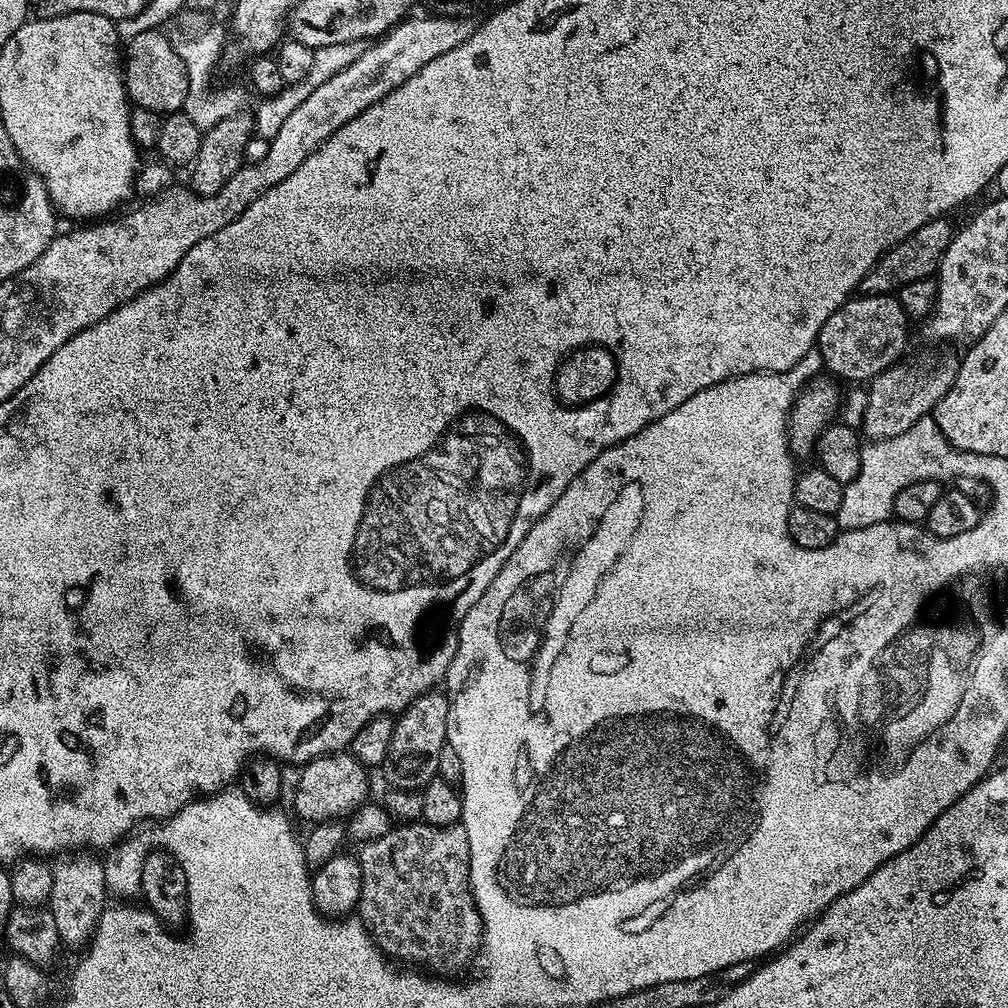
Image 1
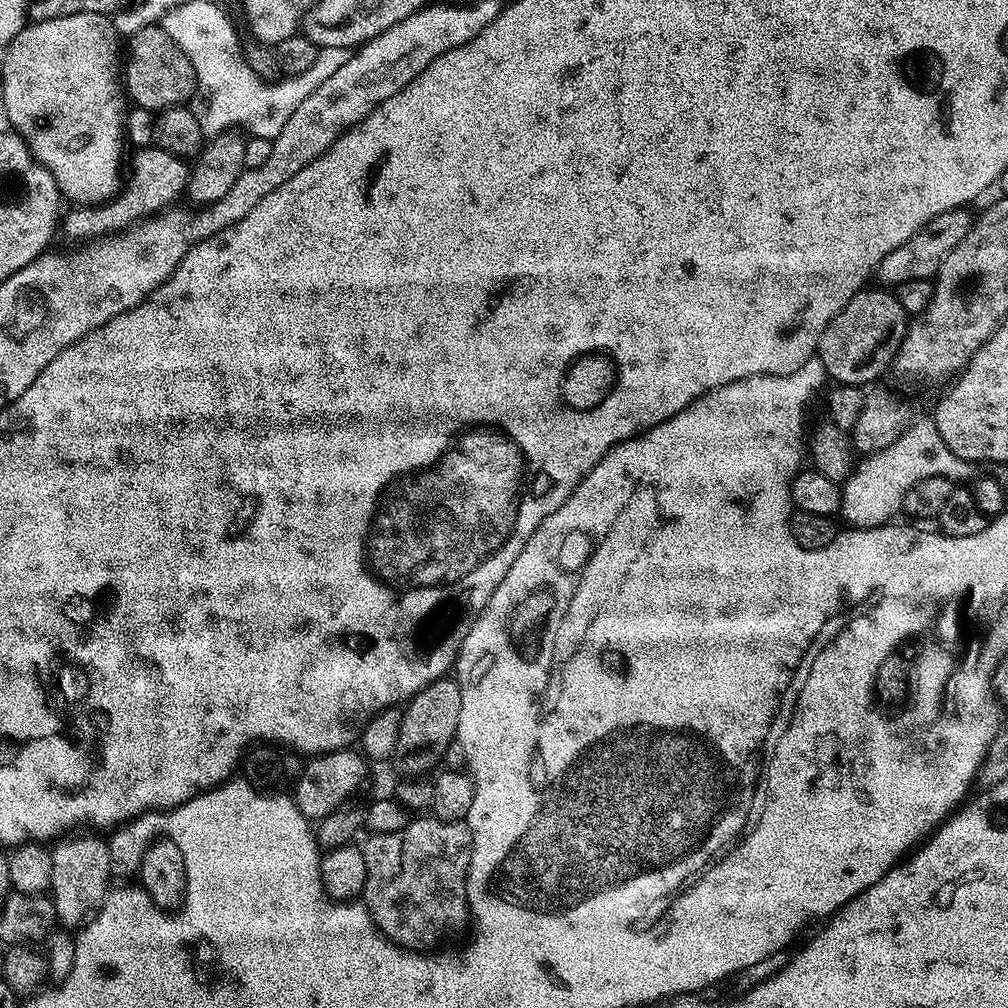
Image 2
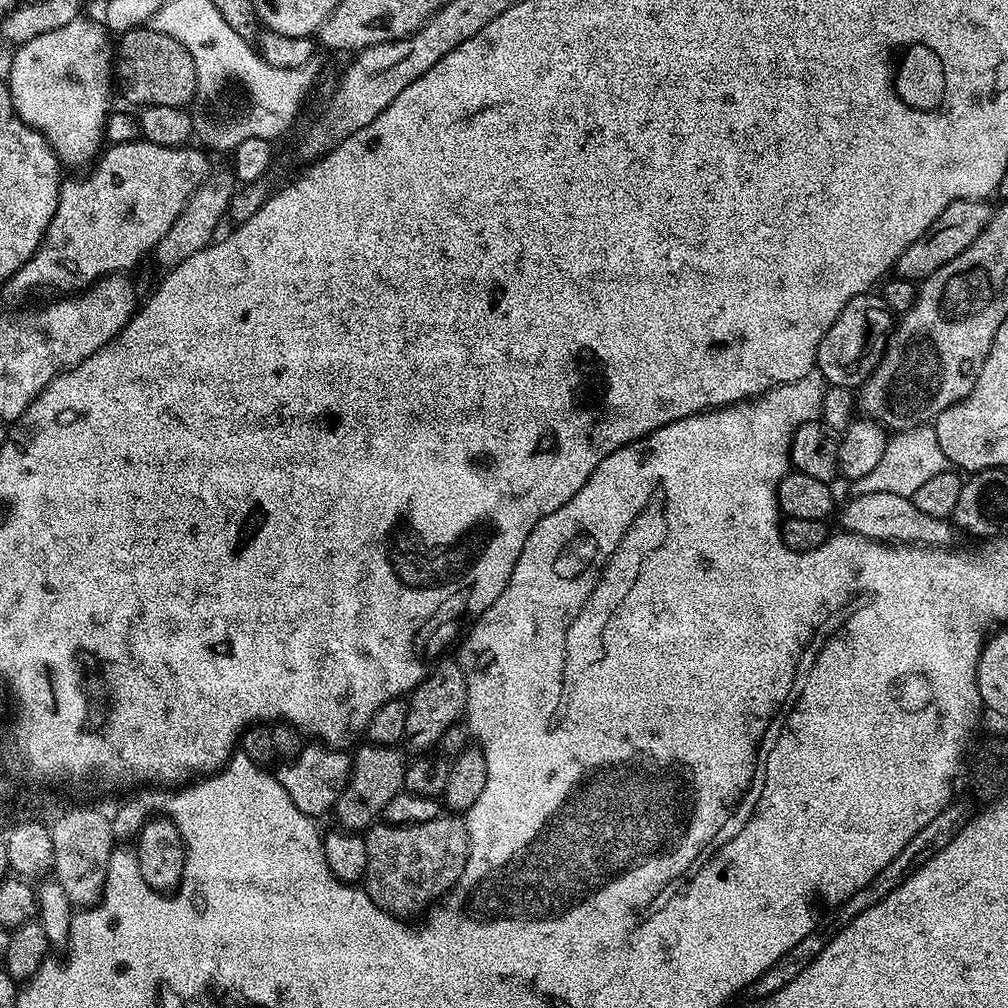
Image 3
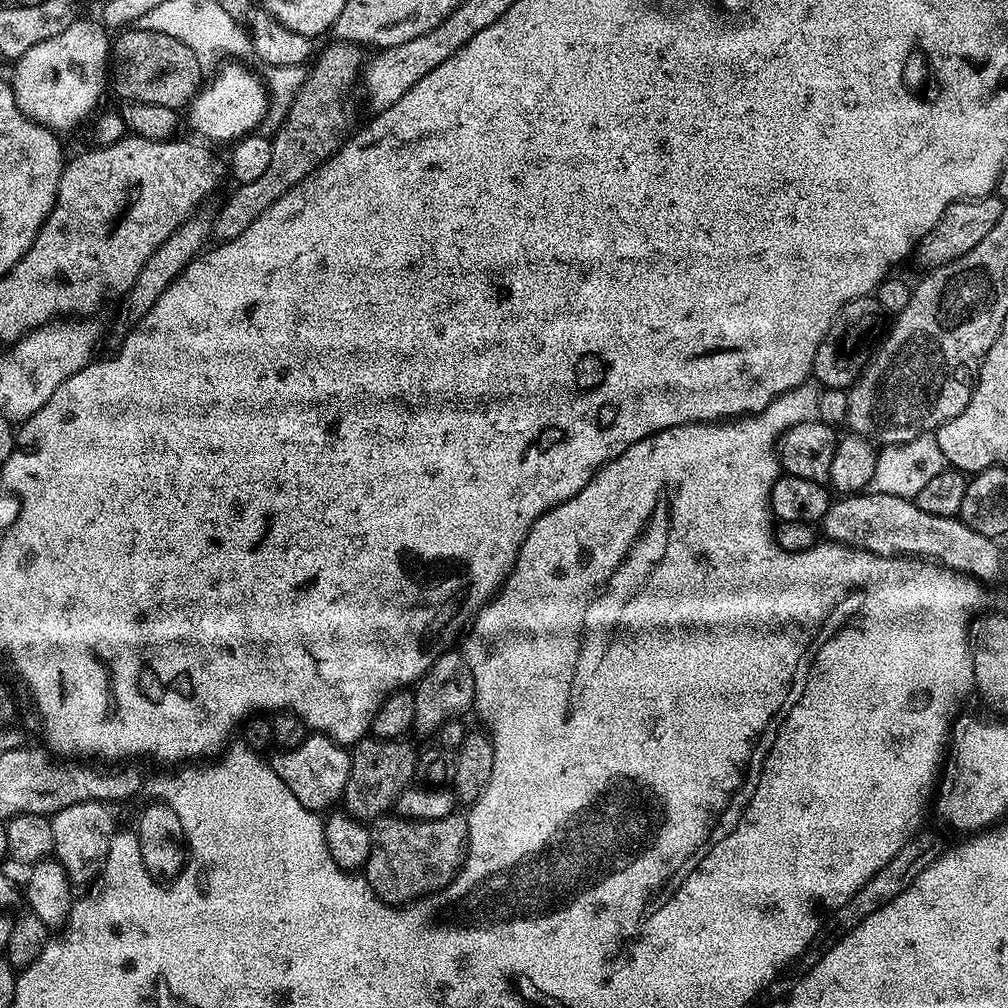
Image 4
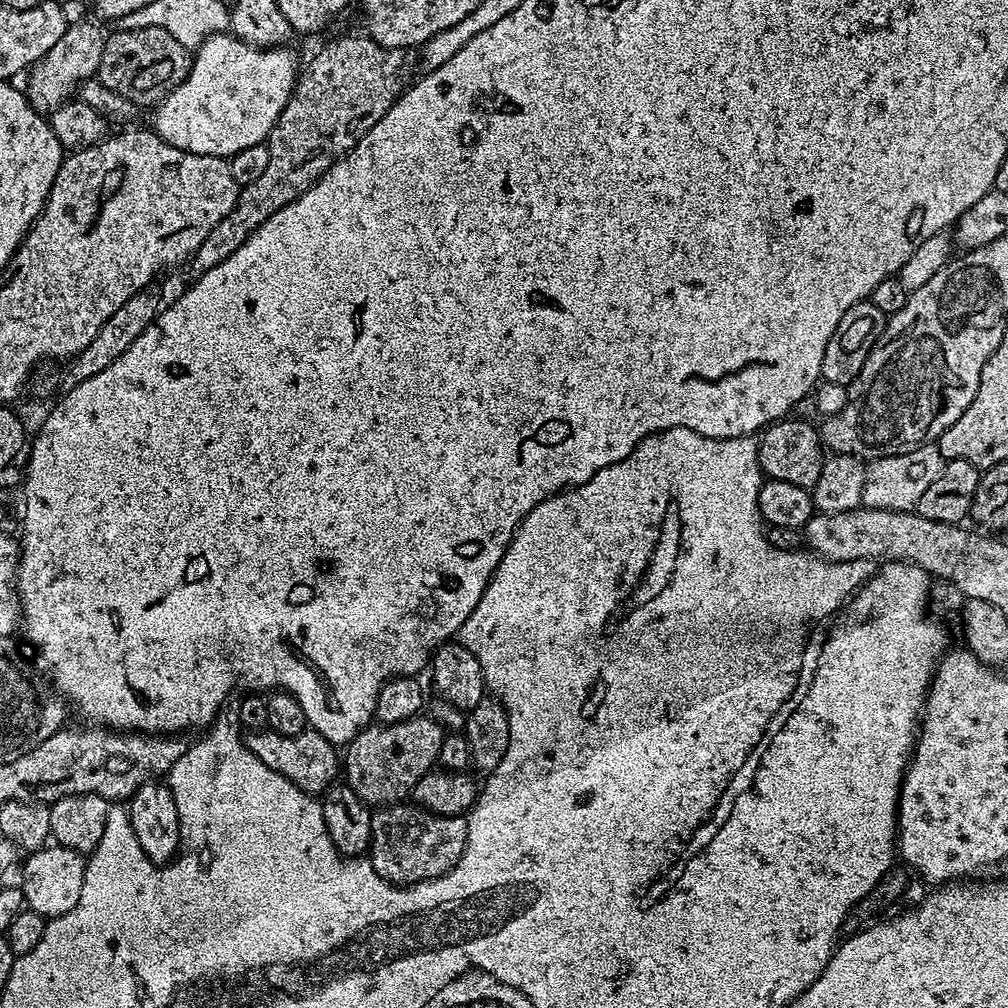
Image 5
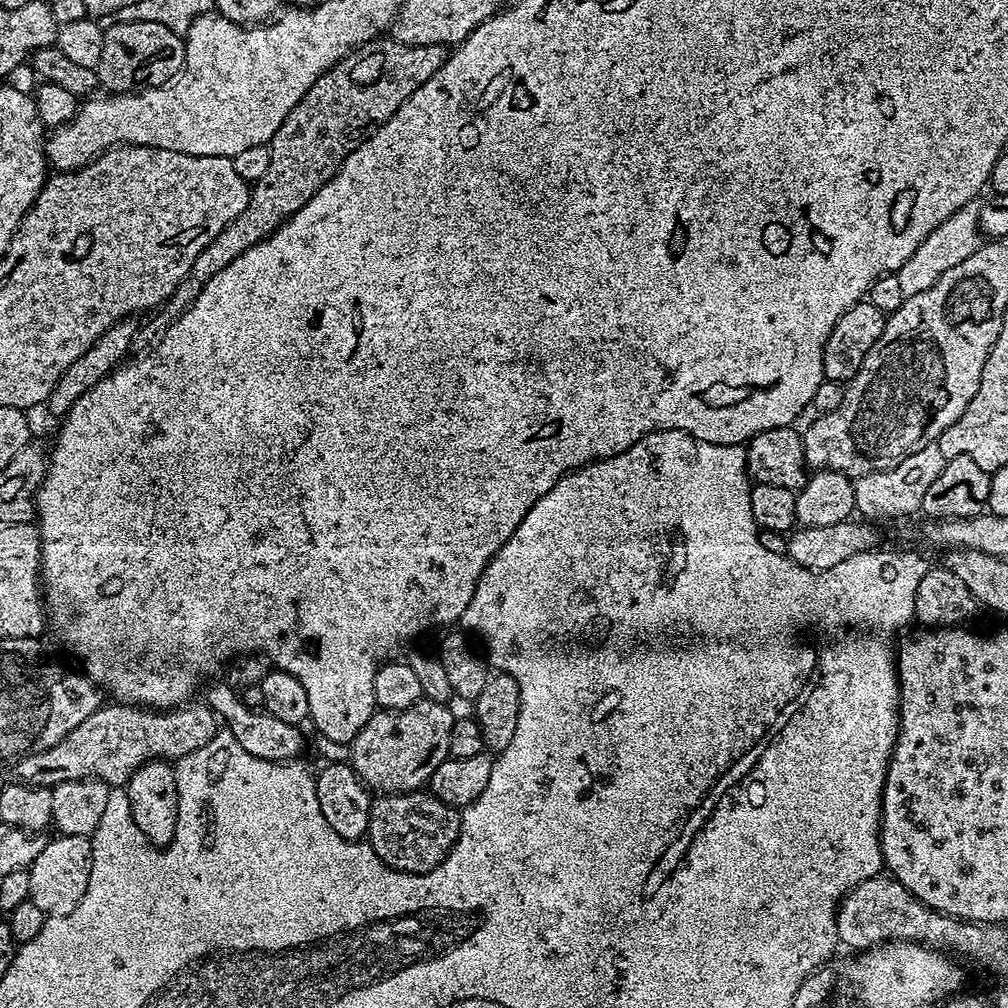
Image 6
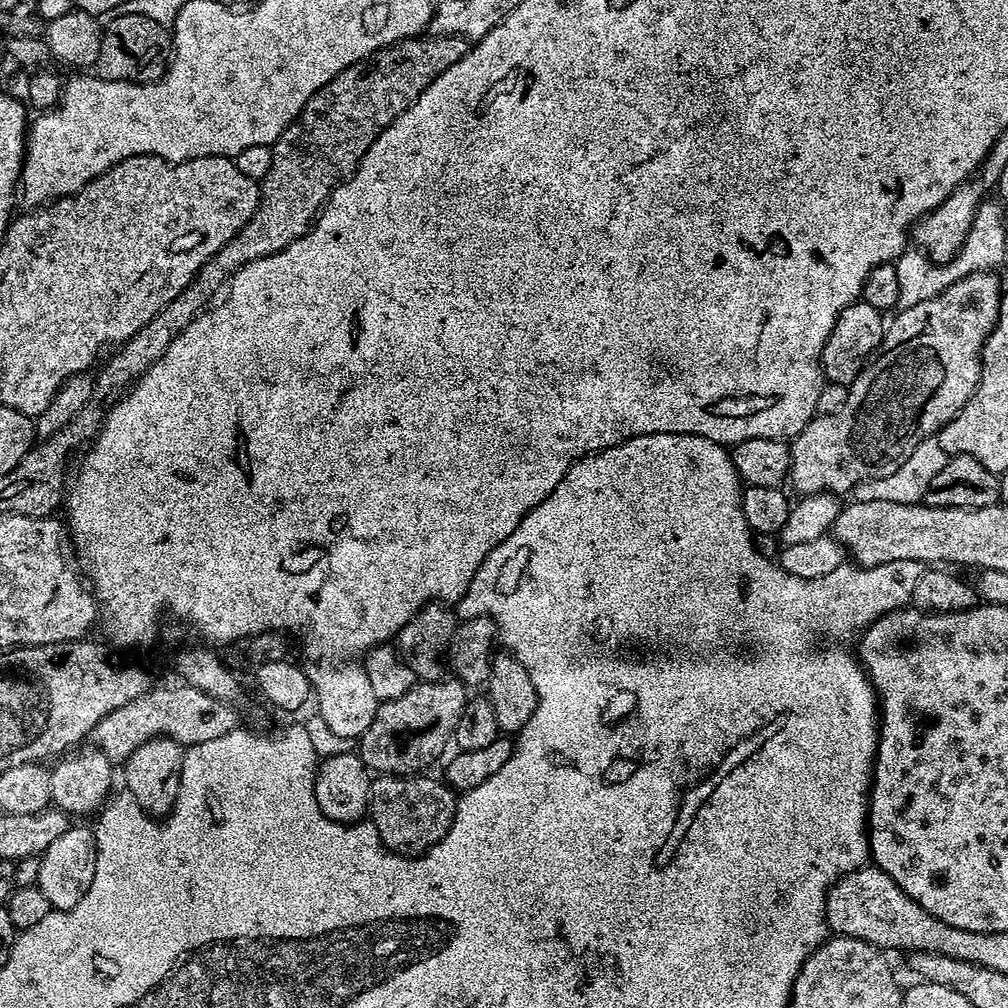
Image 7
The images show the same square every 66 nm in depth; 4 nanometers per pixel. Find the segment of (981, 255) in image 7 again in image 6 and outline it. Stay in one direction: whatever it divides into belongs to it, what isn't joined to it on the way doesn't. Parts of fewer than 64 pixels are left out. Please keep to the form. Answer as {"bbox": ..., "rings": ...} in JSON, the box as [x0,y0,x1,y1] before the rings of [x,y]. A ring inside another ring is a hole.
{"bbox":[894,199,982,298],"rings":[[[979,199],[972,200],[966,206],[962,206],[950,218],[946,218],[940,225],[924,239],[922,246],[906,258],[906,262],[894,273],[898,278],[898,283],[902,286],[902,294],[905,298],[914,294],[922,294],[922,290],[930,290],[950,266],[958,266],[970,254],[974,254],[982,243],[982,233],[980,230],[980,210],[982,204]]]}

